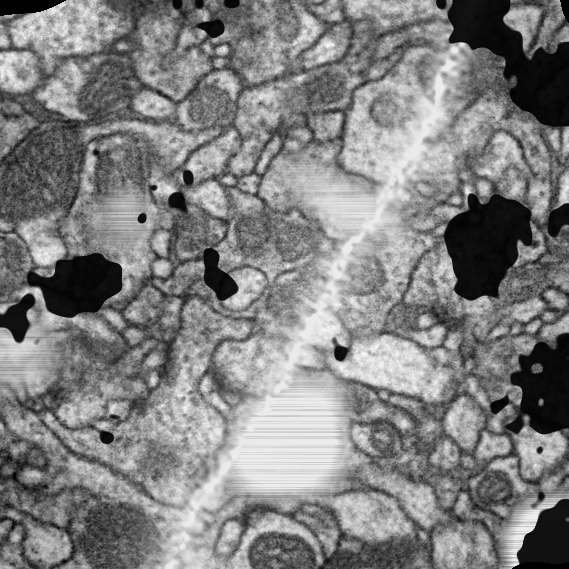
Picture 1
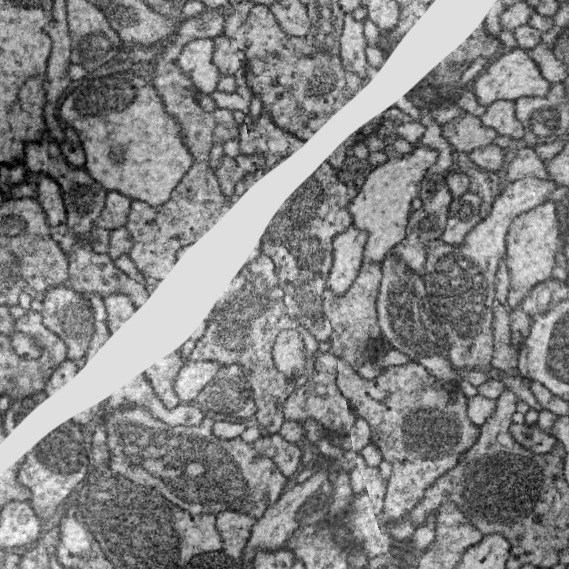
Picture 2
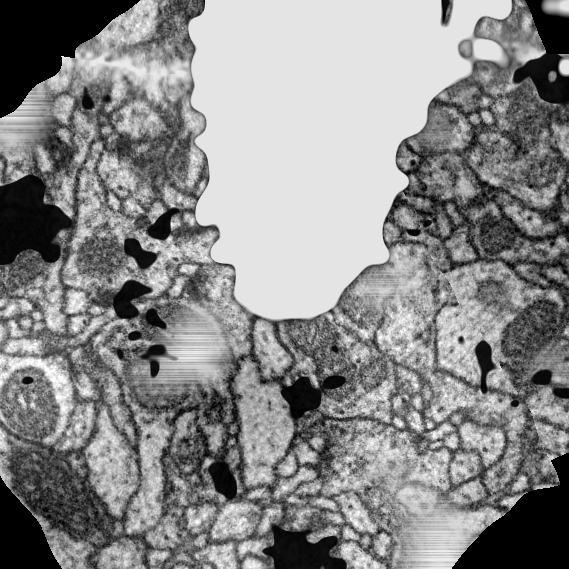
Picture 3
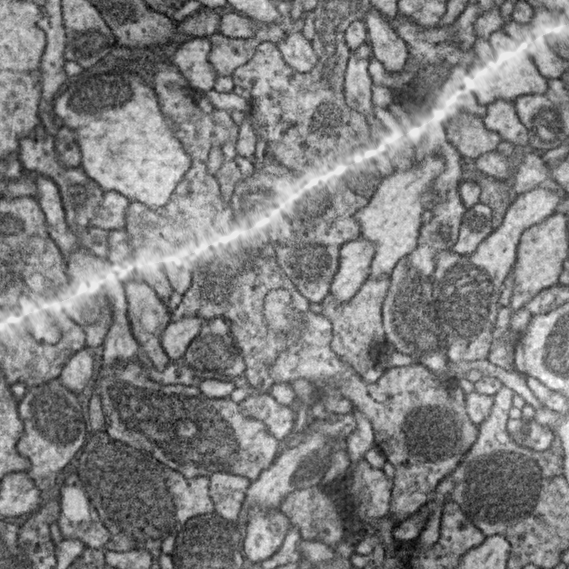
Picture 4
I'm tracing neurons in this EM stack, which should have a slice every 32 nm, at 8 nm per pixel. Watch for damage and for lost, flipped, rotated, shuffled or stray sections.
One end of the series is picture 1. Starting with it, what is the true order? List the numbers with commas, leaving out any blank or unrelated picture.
1, 3, 2, 4

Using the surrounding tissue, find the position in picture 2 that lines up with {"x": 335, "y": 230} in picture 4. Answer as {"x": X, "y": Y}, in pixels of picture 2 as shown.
{"x": 328, "y": 223}

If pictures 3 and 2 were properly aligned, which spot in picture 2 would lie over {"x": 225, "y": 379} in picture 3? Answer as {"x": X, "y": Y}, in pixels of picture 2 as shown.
{"x": 403, "y": 246}

